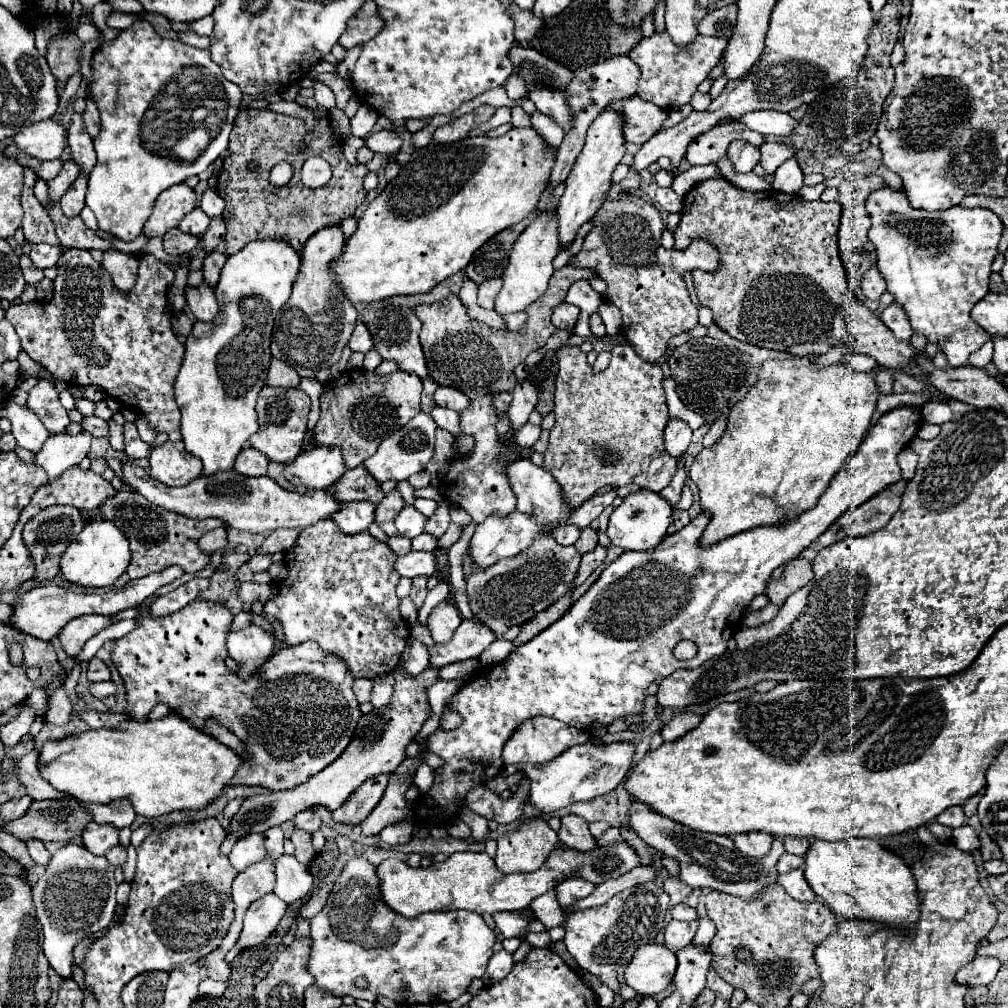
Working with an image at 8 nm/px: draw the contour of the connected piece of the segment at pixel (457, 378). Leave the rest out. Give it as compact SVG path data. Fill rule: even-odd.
M572 264L558 268L548 284L542 300L530 304L530 316L526 328L522 332L502 332L494 330L478 320L472 320L458 296L448 296L442 304L420 304L416 308L416 316L422 320L420 344L426 356L428 372L440 386L452 386L464 392L470 400L488 394L510 392L516 386L514 368L524 362L530 352L544 346L550 334L554 332L554 324L550 322L552 310L564 302L566 292L572 282L580 278L594 278L596 274L590 268L576 268Z

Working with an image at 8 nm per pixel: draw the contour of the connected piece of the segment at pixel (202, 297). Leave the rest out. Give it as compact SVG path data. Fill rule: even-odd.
M202 282L198 288L186 288L186 300L200 322L212 322L220 314L220 304L214 290L206 282Z

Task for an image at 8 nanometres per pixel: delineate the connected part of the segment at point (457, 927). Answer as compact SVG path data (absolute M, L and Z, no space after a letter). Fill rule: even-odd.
M352 858L344 866L344 872L336 880L326 906L310 920L310 924L314 944L308 970L316 978L318 988L330 992L332 996L354 996L368 1002L376 1002L376 998L384 996L404 1006L456 1000L466 992L474 978L484 976L492 956L492 946L496 942L492 928L476 912L430 912L430 916L420 916L418 920L402 920L402 916L394 916L394 912L378 900L376 868L364 858ZM358 978L366 978L364 988L356 986Z

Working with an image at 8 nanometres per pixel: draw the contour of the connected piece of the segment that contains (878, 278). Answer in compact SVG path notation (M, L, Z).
M870 268L870 270L864 274L860 286L862 286L862 292L864 292L864 296L866 296L868 300L878 300L878 298L884 294L884 290L886 290L884 278L882 278L882 274L878 272L878 268Z

